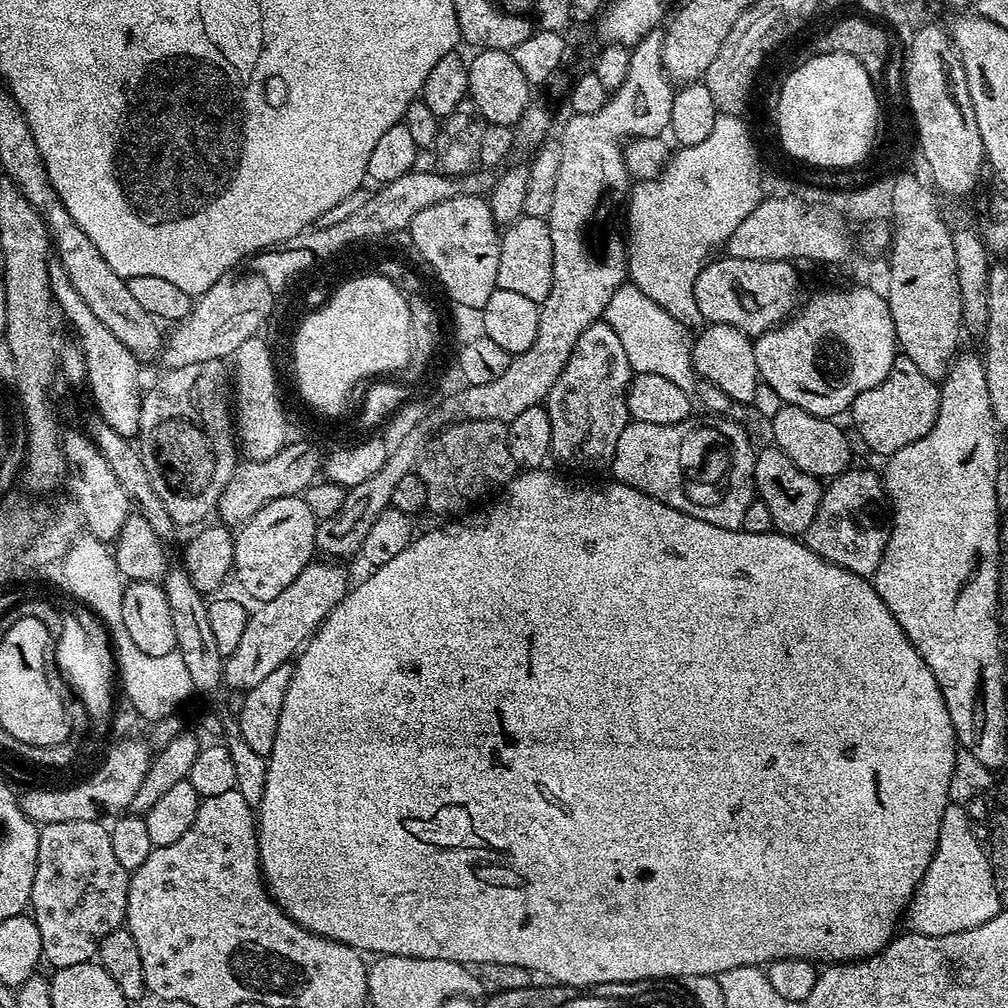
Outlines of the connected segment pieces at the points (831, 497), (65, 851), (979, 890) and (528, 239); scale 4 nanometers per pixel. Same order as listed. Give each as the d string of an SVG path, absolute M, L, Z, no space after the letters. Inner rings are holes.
M849 467L839 476L831 477L820 493L818 514L803 534L803 541L814 554L831 564L842 566L865 578L875 577L878 562L888 545L890 527L890 501L884 490L883 479L868 468Z
M79 820L78 822L54 822L45 824L40 828L38 838L38 862L34 870L34 886L32 887L32 899L30 901L30 915L38 926L38 934L42 934L43 959L52 963L53 969L65 968L66 966L78 966L89 963L99 953L102 938L113 932L115 928L125 923L128 915L128 882L130 873L119 864L118 858L114 858L114 850L110 846L110 831L103 828L100 820Z
M949 803L944 809L940 841L932 861L910 905L911 927L927 936L958 934L990 922L1002 910L1000 895L994 882L989 853L980 845L972 829L969 809L962 804Z
M520 215L503 229L498 254L497 288L522 294L530 302L541 305L554 282L554 246L550 242L550 226L545 218Z

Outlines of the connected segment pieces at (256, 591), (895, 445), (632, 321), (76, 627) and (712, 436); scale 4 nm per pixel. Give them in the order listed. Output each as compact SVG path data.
M303 495L290 498L278 498L254 518L240 525L234 536L234 554L232 555L232 567L234 577L244 587L245 597L253 596L256 602L263 602L270 598L278 598L307 564L313 563L312 552L316 547L317 518L310 514L310 506L306 506Z
M900 354L890 366L890 374L886 374L878 386L870 386L870 390L862 390L862 394L854 398L850 417L856 423L856 432L864 439L865 446L881 458L887 458L928 433L938 418L939 405L940 384L926 378L910 358Z
M626 282L615 292L602 318L621 339L633 373L664 376L689 394L695 391L698 377L692 366L693 331L648 298L635 284Z
M76 612L73 614L73 616L70 616L70 614L64 616L64 621L62 622L62 634L60 636L55 637L54 640L54 660L56 656L56 664L58 667L61 668L62 671L64 671L64 676L66 679L68 679L68 684L70 687L73 688L74 691L76 691L75 699L79 701L79 703L83 704L84 710L87 713L89 717L93 721L96 720L108 720L111 721L113 719L112 716L112 680L114 684L114 649L110 643L110 637L106 631L105 625L101 624L99 619L95 615L92 614L86 614L88 616L83 616L82 613Z
M716 418L713 424L694 419L668 425L632 420L618 434L610 472L619 483L674 510L719 528L739 529L742 514L754 498L756 452L731 418Z

